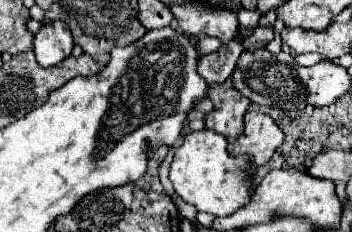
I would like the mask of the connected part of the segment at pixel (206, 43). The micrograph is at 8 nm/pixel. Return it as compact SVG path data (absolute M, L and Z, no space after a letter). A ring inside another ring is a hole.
M205 36L196 43L196 48L202 56L217 51L222 46L221 41L215 37Z

